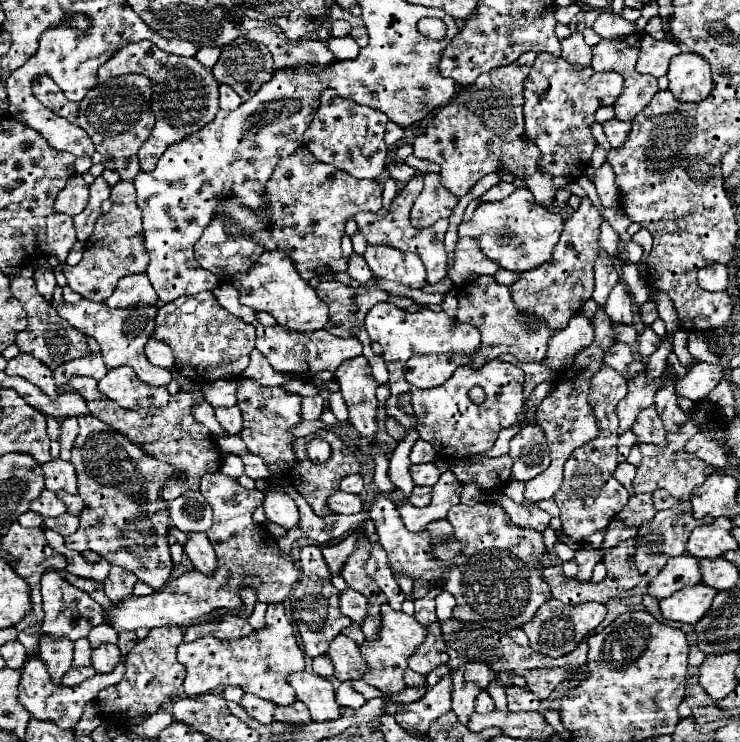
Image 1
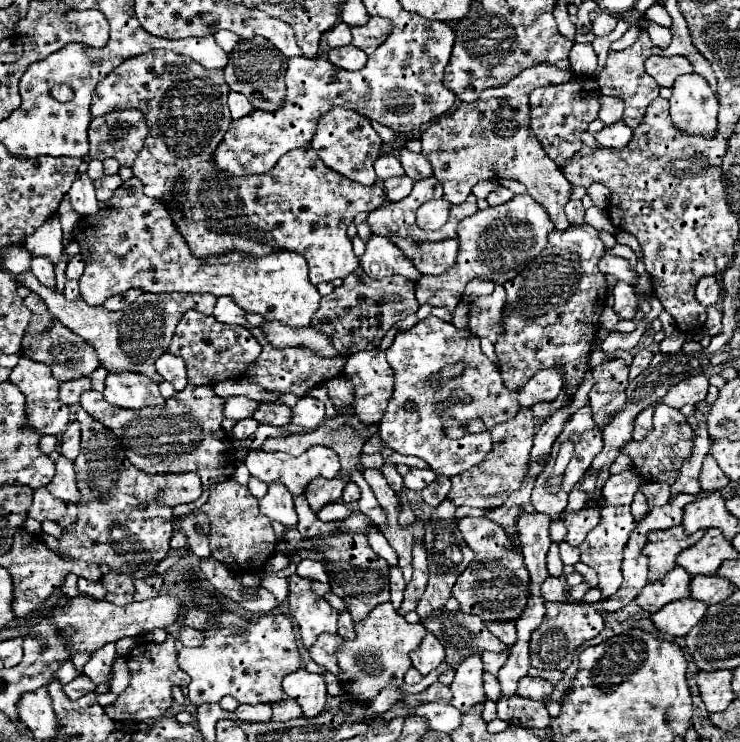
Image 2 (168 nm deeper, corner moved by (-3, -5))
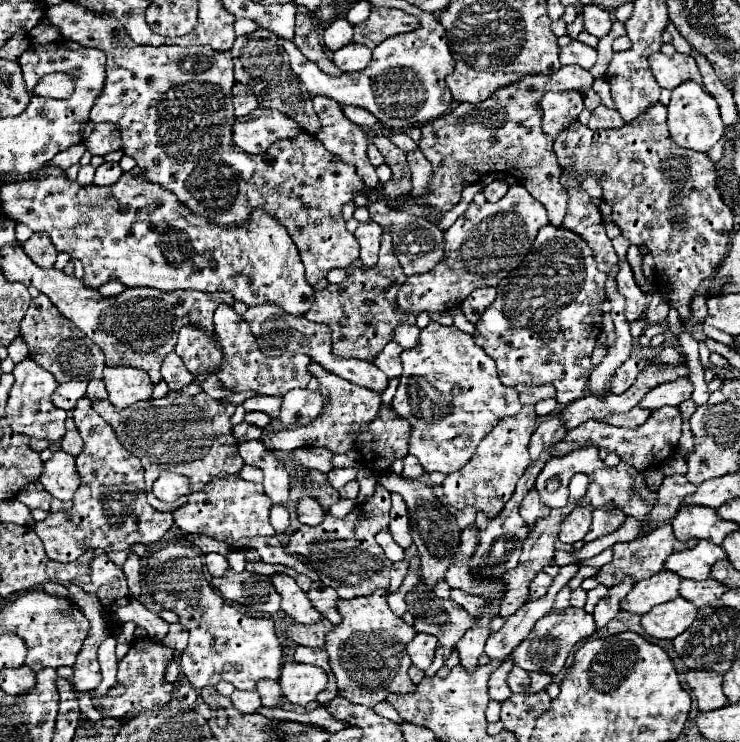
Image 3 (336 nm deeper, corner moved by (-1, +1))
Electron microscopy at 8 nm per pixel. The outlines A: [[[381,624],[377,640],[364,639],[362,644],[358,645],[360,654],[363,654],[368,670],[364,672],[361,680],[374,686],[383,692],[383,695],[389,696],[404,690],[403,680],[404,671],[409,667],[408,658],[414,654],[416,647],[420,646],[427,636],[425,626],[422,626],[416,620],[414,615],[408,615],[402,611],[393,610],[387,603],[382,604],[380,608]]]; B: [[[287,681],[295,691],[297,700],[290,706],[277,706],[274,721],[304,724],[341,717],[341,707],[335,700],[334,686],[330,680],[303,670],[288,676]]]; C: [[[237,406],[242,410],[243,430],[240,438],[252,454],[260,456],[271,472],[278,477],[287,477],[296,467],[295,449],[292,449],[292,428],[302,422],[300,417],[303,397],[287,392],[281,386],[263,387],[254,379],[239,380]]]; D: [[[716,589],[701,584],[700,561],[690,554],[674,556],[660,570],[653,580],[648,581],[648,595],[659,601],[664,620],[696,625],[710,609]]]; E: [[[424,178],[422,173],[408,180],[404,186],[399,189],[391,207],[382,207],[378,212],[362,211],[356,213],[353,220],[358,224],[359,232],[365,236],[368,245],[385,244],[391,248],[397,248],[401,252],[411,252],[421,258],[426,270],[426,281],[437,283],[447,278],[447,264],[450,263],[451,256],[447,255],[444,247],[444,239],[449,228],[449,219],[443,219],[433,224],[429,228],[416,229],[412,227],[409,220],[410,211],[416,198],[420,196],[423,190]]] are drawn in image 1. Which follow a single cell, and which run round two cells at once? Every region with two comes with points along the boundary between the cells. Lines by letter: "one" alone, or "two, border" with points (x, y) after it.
A: one
B: two, border (297, 698), (307, 709), (311, 720)
C: one
D: two, border (700, 583), (686, 585), (667, 597), (658, 600)
E: one

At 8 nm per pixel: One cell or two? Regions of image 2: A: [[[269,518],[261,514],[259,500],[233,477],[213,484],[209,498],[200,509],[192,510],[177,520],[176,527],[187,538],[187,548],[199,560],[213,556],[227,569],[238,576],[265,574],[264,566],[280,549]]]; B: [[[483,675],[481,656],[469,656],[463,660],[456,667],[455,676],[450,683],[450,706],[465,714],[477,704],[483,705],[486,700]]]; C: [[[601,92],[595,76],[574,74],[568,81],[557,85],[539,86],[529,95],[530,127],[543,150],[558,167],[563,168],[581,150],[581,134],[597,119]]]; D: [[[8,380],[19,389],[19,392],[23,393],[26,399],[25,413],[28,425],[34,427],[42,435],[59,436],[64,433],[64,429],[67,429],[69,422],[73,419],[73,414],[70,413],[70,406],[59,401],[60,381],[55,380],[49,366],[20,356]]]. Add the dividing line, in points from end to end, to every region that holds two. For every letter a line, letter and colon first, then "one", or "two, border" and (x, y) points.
A: two, border (199, 509), (208, 517), (210, 523), (208, 540), (211, 555)
B: one
C: one
D: one

